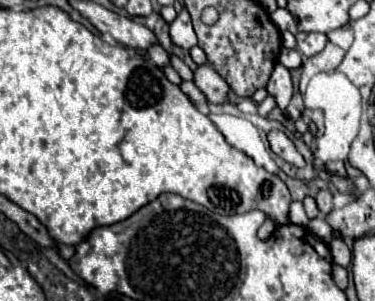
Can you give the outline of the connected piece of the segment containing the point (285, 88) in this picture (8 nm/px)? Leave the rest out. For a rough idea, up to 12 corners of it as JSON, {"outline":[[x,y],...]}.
{"outline":[[277,62],[267,84],[267,94],[289,117],[293,96],[290,70]]}

